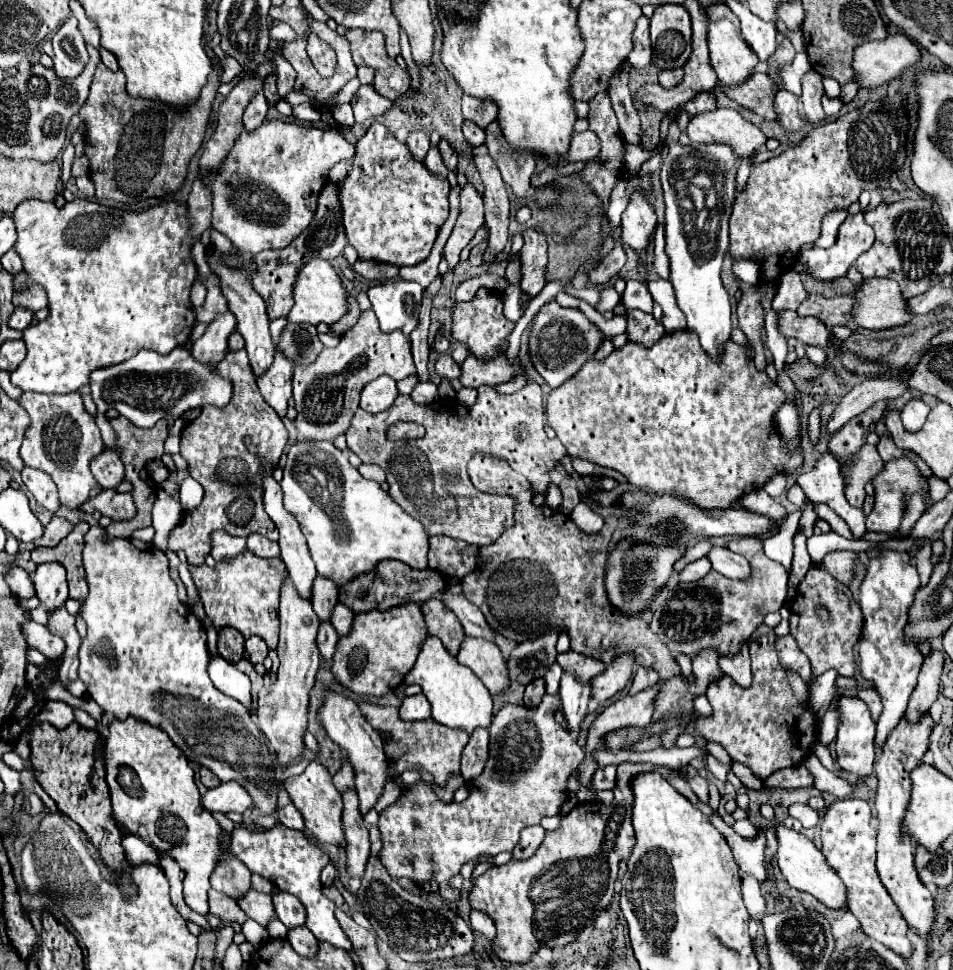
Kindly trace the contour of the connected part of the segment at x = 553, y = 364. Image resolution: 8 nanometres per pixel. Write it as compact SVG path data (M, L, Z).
M548 302L538 310L532 320L528 354L536 372L546 380L546 384L550 388L558 388L584 366L584 362L596 352L600 342L600 330L582 312L572 308L560 308L556 302Z

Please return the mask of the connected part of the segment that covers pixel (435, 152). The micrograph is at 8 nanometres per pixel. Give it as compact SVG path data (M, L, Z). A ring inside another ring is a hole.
M430 146L428 154L426 154L426 158L424 158L424 164L426 164L426 168L428 168L430 172L434 172L436 176L446 176L446 174L448 174L448 168L446 168L446 164L444 164L444 160L442 160L442 154L440 154L438 146Z

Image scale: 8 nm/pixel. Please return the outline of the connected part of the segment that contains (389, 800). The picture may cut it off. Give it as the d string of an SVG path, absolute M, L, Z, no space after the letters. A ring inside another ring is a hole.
M389 781L384 786L383 795L378 799L374 809L380 813L388 805L394 803L402 793L401 788L393 781Z

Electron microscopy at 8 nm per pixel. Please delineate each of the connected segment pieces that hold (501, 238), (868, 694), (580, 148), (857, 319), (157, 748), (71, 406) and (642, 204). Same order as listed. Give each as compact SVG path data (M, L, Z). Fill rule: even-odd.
M486 146L472 148L476 170L484 182L484 210L486 210L486 226L490 230L488 248L484 252L484 262L490 264L504 250L508 242L508 196L504 188L504 180L498 172L498 166L490 158Z
M866 688L866 690L858 690L858 698L864 700L872 712L872 718L878 720L880 712L882 712L882 704L880 704L880 694L874 688Z
M586 130L580 134L574 134L570 142L570 152L566 154L568 162L578 162L578 160L592 160L600 156L600 138L596 132Z
M868 278L854 292L854 326L866 330L886 330L906 324L912 316L906 310L906 300L900 294L896 280Z
M136 718L128 720L112 720L108 726L108 738L104 744L104 766L106 766L106 782L110 788L112 810L116 818L128 828L130 834L140 836L146 844L158 850L160 856L170 854L180 868L186 872L184 878L184 902L200 914L208 914L208 888L210 888L210 872L214 864L220 860L220 826L212 814L208 814L200 806L198 786L194 782L194 770L188 764L184 752L164 734L160 728L144 724Z
M24 392L18 402L26 408L32 420L20 448L24 464L46 472L57 486L61 504L68 508L78 508L82 502L90 498L90 490L96 486L96 480L90 474L90 460L104 448L94 416L86 412L78 392L70 394Z
M636 190L622 214L622 240L638 254L638 274L648 282L648 246L656 228L656 214L642 193Z

